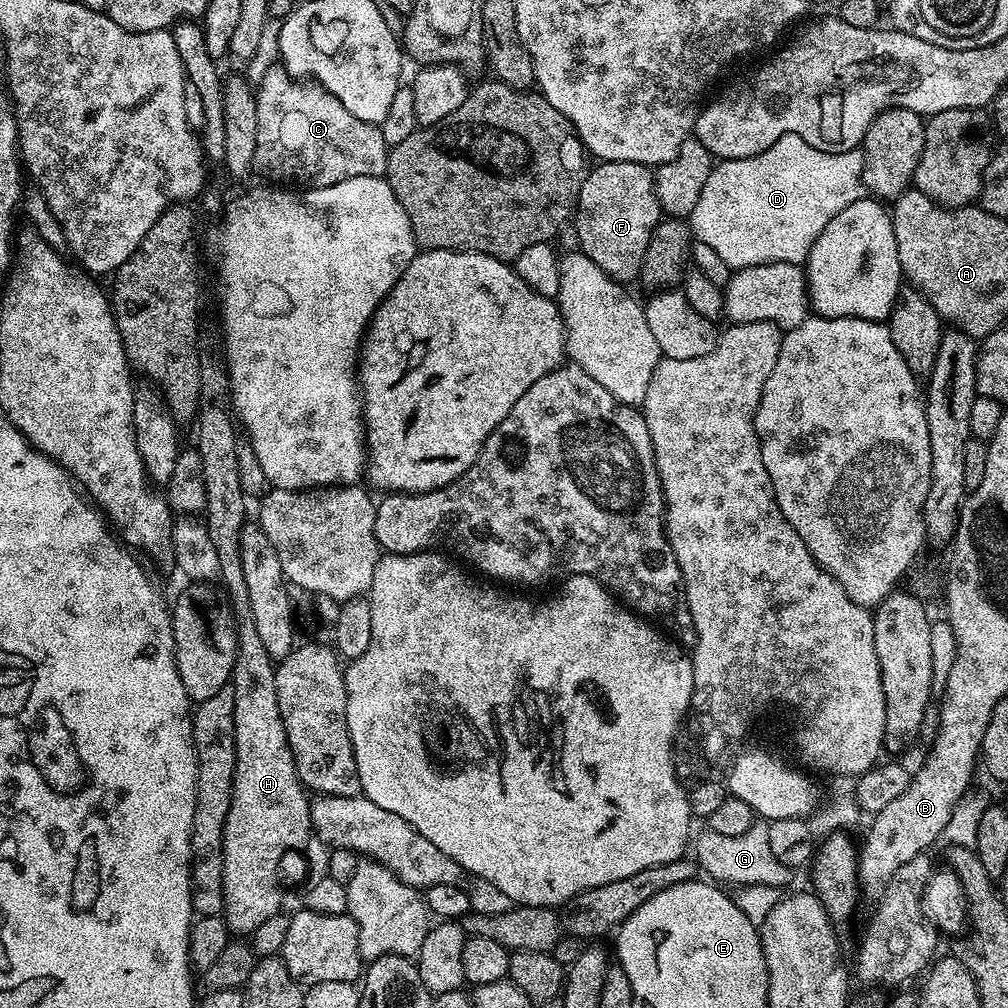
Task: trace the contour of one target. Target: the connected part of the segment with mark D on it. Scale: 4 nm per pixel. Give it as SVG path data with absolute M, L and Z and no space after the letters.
M800 136L778 138L778 142L774 142L774 146L770 146L757 156L738 158L737 160L720 160L713 163L710 178L706 178L706 186L702 186L702 194L698 194L698 206L694 206L690 217L692 235L699 243L711 246L725 260L726 266L730 266L734 270L758 266L759 264L769 264L770 262L790 262L791 264L803 265L807 261L818 234L822 234L822 230L826 230L826 222L830 222L830 218L834 218L834 214L842 214L842 210L846 210L846 206L865 199L866 189L864 179L862 179L863 169L864 153L860 148L851 148L849 152L823 152L814 146L810 146Z

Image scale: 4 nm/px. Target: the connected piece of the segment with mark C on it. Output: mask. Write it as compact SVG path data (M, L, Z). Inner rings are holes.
M283 66L271 68L258 82L256 93L256 109L258 110L258 138L256 139L256 163L255 167L260 168L269 176L269 181L280 186L295 186L300 190L310 188L321 188L322 186L334 186L334 182L346 182L346 178L362 178L363 176L384 176L388 171L388 154L390 146L382 138L379 127L370 122L362 122L362 118L354 118L334 94L330 94L320 84L315 82L305 82L303 79L294 77Z

